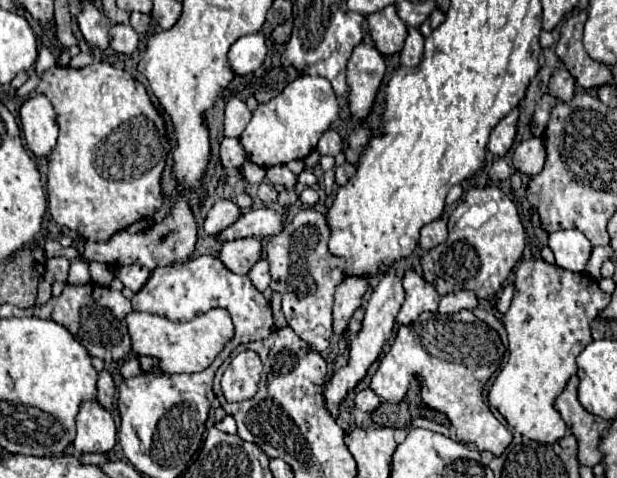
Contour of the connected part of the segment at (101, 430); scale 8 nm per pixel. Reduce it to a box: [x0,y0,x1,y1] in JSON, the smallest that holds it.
[73,400,117,454]

